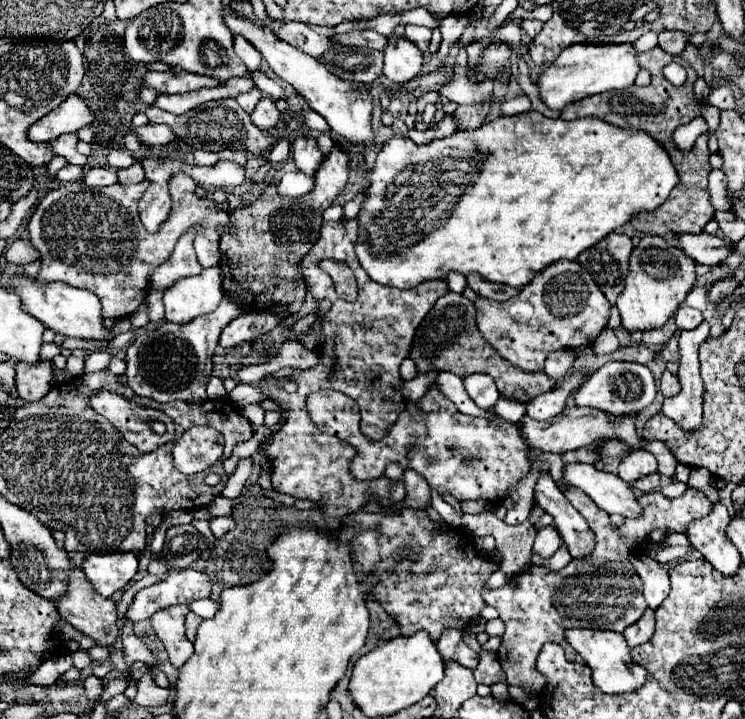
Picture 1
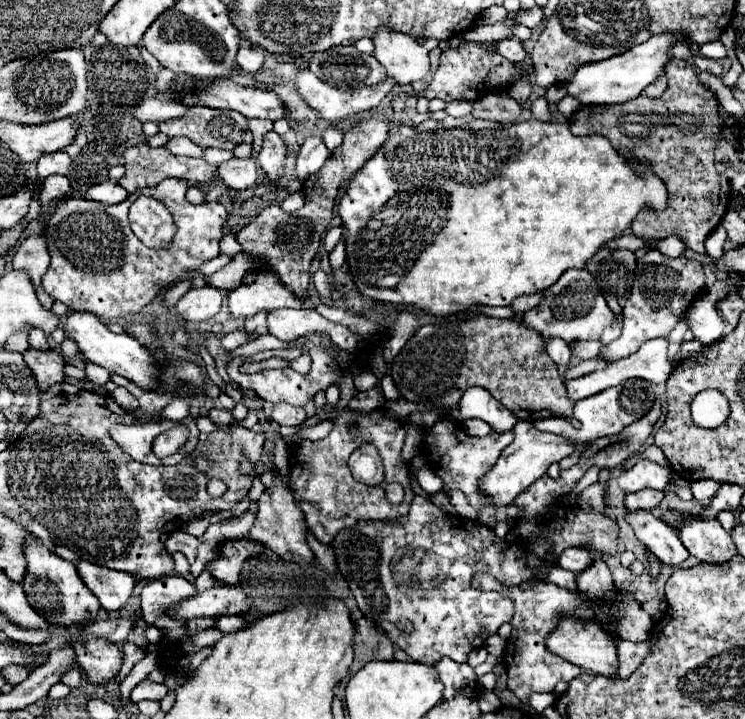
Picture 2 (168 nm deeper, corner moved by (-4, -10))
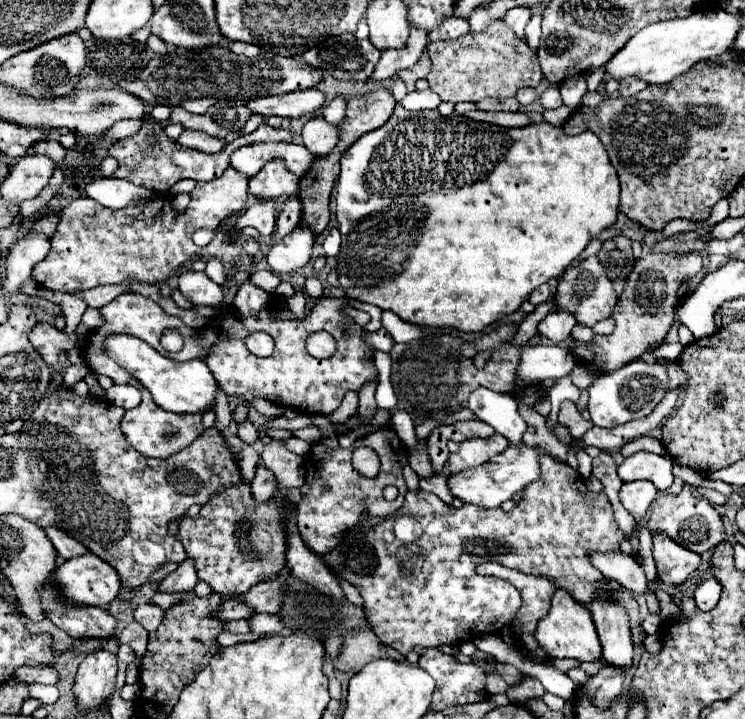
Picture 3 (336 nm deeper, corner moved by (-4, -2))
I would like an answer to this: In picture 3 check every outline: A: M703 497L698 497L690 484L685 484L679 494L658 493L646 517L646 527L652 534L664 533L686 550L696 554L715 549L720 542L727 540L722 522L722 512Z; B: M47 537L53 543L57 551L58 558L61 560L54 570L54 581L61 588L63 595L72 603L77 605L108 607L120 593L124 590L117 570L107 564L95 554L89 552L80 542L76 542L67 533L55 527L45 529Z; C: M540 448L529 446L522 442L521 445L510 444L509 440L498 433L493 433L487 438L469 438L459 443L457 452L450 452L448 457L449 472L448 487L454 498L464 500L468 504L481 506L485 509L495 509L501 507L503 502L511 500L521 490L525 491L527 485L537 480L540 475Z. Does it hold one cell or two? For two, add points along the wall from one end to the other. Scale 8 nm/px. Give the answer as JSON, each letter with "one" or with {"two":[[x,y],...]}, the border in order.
{"A":"one","B":{"two":[[88,552],[71,556],[61,561]]},"C":{"two":[[510,444],[483,463],[452,474]]}}

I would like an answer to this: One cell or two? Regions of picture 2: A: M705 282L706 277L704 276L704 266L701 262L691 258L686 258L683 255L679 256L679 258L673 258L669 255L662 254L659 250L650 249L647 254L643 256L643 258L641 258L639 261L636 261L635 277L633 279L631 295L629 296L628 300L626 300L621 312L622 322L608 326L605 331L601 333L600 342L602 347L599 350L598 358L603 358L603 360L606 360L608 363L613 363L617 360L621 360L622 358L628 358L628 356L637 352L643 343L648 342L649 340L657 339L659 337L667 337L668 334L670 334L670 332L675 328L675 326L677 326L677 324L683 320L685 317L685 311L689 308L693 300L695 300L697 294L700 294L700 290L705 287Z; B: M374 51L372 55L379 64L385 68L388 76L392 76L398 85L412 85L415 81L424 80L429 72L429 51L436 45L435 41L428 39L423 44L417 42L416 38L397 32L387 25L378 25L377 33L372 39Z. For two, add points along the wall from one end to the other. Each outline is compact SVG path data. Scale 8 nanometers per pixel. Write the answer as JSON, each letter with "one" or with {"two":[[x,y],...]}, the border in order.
{"A":{"two":[[621,323],[621,328],[616,338],[602,346]]},"B":"one"}

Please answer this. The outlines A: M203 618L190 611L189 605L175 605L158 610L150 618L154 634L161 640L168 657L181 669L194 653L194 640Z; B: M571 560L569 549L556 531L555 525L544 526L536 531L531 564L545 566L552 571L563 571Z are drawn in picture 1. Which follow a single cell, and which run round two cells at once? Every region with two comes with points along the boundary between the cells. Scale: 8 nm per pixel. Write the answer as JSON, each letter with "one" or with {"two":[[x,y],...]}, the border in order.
{"A":{"two":[[190,611],[185,615],[183,625],[186,637],[193,643]]},"B":{"two":[[563,542],[549,556],[540,557],[535,554],[532,555]]}}

